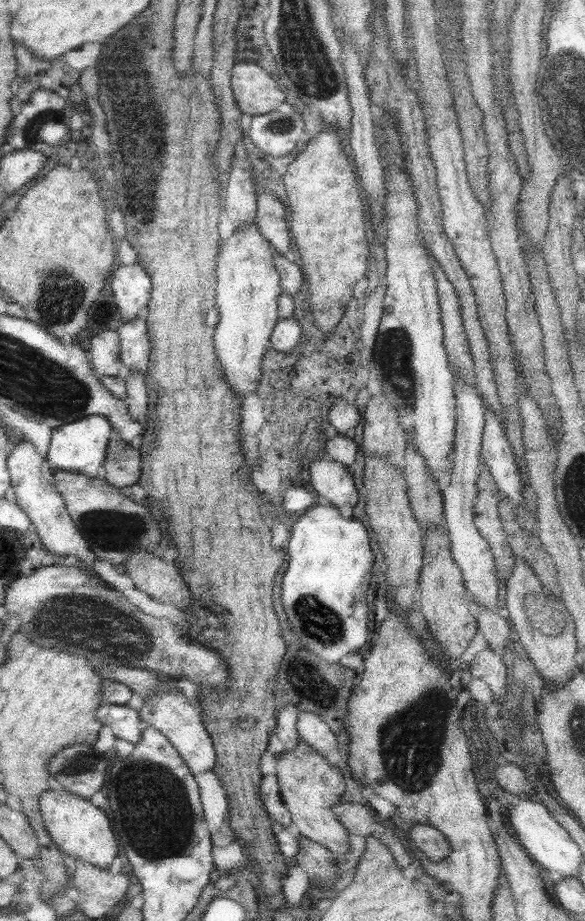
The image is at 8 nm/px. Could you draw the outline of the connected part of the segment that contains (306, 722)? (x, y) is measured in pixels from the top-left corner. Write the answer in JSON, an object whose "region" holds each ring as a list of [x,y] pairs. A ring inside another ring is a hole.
{"region":[[[299,712],[295,721],[296,733],[309,748],[313,748],[321,758],[328,758],[329,752],[335,750],[335,736],[327,724],[313,712]]]}

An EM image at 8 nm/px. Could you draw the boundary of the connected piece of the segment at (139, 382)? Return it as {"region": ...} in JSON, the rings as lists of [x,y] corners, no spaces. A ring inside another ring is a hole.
{"region":[[[126,371],[122,373],[122,377],[125,387],[125,398],[122,401],[126,405],[128,417],[144,422],[149,406],[144,376],[137,371]]]}

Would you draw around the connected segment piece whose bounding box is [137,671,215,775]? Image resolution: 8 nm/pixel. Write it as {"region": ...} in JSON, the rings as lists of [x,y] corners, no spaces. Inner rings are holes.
{"region":[[[157,671],[153,674],[164,686],[157,687],[152,695],[144,698],[141,708],[137,710],[141,723],[154,728],[169,741],[170,746],[179,754],[192,775],[211,770],[215,764],[213,743],[205,728],[200,705],[194,698],[187,699],[180,689],[175,687],[174,678]]]}

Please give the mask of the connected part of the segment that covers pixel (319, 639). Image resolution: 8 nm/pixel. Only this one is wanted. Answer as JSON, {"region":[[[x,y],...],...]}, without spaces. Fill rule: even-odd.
{"region":[[[313,506],[309,507],[300,515],[294,517],[294,523],[289,528],[289,537],[285,542],[287,548],[287,569],[283,574],[281,581],[281,602],[283,602],[283,610],[287,615],[291,631],[293,631],[298,637],[299,642],[315,656],[318,656],[321,660],[328,662],[329,664],[337,664],[338,660],[345,656],[347,652],[351,651],[363,651],[365,642],[367,641],[367,616],[369,616],[369,608],[366,599],[367,584],[369,578],[369,571],[371,570],[371,565],[373,564],[374,557],[371,554],[369,544],[371,541],[367,537],[367,532],[360,521],[357,521],[354,517],[349,519],[343,518],[339,513],[339,509],[334,506]]]}

